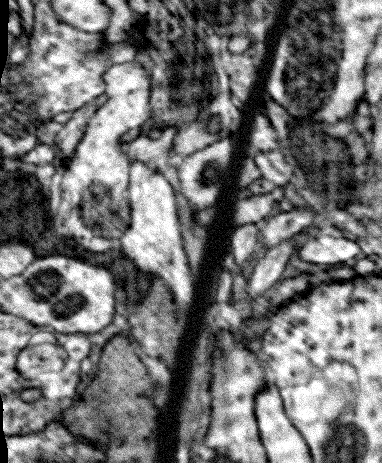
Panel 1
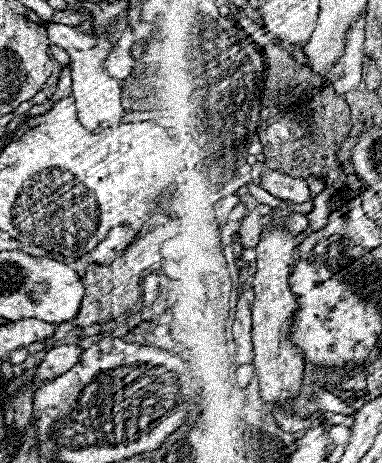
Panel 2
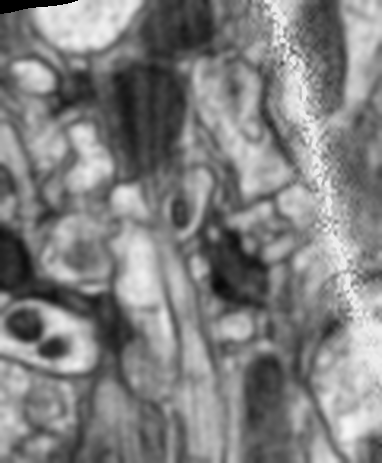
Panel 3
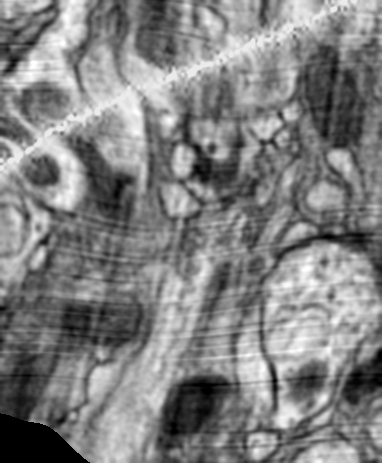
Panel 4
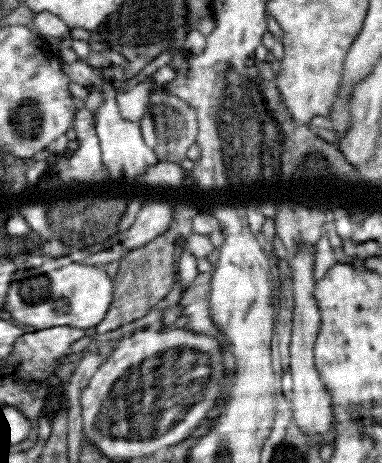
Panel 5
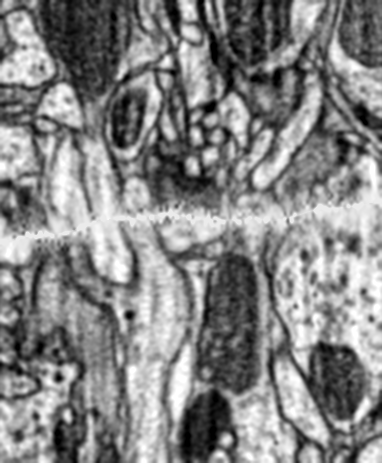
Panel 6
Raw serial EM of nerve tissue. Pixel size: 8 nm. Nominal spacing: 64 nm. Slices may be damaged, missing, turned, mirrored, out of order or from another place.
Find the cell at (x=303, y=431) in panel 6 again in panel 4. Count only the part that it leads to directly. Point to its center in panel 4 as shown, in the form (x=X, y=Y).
(x=257, y=385)

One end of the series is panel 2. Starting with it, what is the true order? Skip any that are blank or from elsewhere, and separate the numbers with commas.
2, 5, 4, 1, 3, 6

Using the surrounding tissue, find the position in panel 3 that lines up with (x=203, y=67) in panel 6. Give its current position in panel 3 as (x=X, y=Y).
(x=259, y=160)

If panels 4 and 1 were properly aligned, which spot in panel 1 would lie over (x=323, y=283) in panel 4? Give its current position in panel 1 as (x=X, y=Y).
(x=340, y=330)

